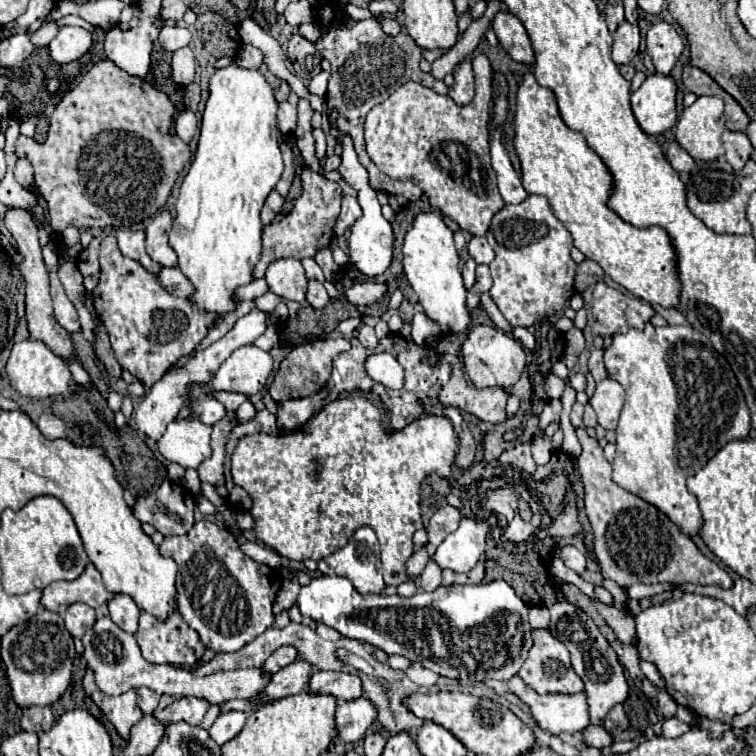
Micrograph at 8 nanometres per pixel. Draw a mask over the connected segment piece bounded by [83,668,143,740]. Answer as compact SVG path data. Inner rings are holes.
M87 668L85 676L83 676L83 688L87 692L87 696L91 696L91 700L103 710L103 714L107 716L107 720L115 726L115 730L119 732L121 738L129 738L129 730L133 724L137 724L143 714L141 708L137 706L137 689L131 689L121 696L107 696L103 692L97 690L95 680L93 680L93 672L91 668Z

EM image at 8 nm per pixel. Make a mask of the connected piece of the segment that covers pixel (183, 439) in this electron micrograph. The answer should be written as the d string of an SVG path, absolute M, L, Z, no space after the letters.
M183 420L171 422L157 446L169 462L177 462L183 468L197 468L203 460L211 456L209 438L211 426L199 420Z

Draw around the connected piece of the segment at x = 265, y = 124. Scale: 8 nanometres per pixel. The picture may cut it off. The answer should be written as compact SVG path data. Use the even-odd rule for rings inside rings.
M241 66L221 68L211 78L209 90L211 94L203 112L199 146L179 188L179 198L175 204L177 214L169 232L169 246L177 252L179 270L193 284L193 294L189 300L197 308L215 314L215 326L219 326L223 318L237 308L237 300L233 298L235 290L253 280L253 268L261 256L263 224L259 220L259 212L267 194L281 178L283 160L277 142L279 128L275 90L259 70L247 70Z

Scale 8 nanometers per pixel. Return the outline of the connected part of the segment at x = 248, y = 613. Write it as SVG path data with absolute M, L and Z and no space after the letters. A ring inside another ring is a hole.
M201 520L197 522L185 536L169 536L163 540L159 546L163 556L171 556L177 566L177 606L181 610L183 620L199 634L199 640L207 650L213 650L215 654L219 652L235 652L261 636L271 624L273 624L273 602L277 596L277 590L281 588L281 574L269 566L263 566L247 556L237 546L237 540L233 534L217 526L215 522Z

